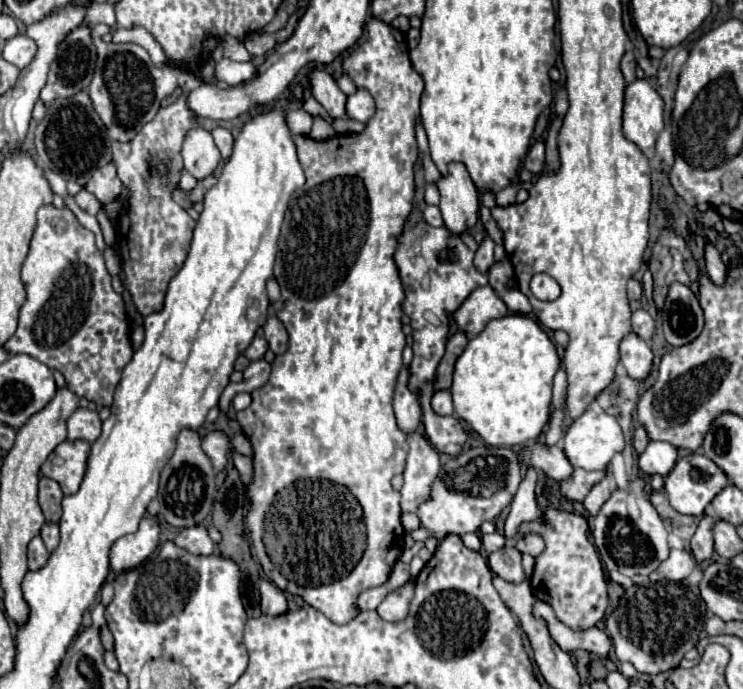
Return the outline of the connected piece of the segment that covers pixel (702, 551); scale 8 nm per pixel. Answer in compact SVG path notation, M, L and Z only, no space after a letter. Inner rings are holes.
M703 515L699 521L699 527L691 539L693 559L697 563L703 563L703 561L711 559L711 555L713 555L713 525L715 525L715 517Z

